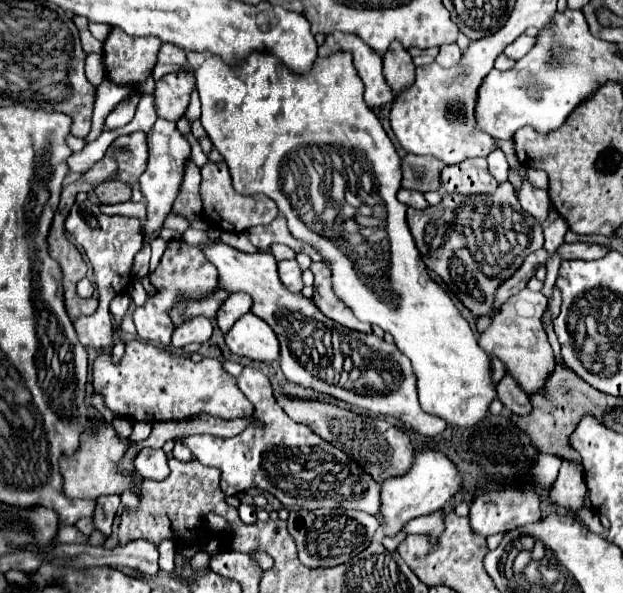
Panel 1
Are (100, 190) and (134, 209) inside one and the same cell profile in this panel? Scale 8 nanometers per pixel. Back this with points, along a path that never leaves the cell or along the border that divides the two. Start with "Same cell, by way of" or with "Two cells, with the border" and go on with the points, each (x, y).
Two cells, with the border (101, 204), (114, 205), (128, 202), (131, 200)

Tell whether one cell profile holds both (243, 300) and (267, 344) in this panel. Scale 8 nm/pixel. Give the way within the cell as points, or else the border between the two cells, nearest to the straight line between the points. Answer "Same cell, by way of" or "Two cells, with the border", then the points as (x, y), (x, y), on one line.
Two cells, with the border (225, 334), (227, 334), (231, 330), (231, 327), (233, 327), (233, 325), (243, 315), (245, 315), (245, 313), (250, 312)

